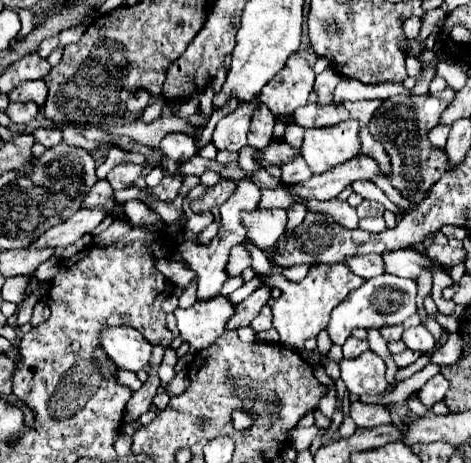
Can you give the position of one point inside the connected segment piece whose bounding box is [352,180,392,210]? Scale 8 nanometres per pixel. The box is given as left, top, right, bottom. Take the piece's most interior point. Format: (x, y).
(365, 188)

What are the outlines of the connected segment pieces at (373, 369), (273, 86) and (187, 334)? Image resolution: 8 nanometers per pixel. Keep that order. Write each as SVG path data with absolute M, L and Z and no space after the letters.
M370 350L364 352L358 358L352 358L352 360L344 358L344 360L340 360L340 378L346 384L350 394L358 394L358 396L360 394L382 394L388 388L388 382L384 378L384 374L386 374L384 360L378 354L370 352Z
M294 54L286 62L286 68L266 84L260 92L260 102L272 112L276 120L292 122L294 110L308 104L308 94L314 86L314 72L308 62Z
M216 296L208 302L196 302L186 310L174 310L180 338L182 342L188 342L192 354L214 344L232 314L234 306L224 296Z

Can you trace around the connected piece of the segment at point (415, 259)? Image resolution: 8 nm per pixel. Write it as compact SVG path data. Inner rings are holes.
M412 248L384 252L382 260L384 260L384 272L386 274L394 274L394 276L402 276L402 278L414 278L414 280L420 276L420 272L424 268L430 270L430 264L436 264L434 260L418 254Z

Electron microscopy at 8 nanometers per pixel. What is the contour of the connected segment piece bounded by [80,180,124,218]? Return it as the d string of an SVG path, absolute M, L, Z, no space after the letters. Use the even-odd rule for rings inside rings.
M98 180L92 190L86 194L86 198L82 200L80 208L102 208L106 212L110 212L114 218L124 218L124 214L116 214L116 204L112 198L112 186L108 184L108 180Z

